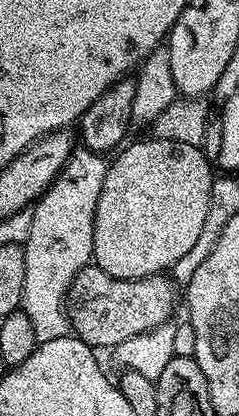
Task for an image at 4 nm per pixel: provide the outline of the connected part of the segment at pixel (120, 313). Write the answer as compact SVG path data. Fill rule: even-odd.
M95 264L83 267L75 276L69 289L67 313L72 333L83 339L89 346L100 348L109 346L115 348L123 344L123 340L131 340L140 334L146 334L157 326L164 326L173 314L173 286L168 277L152 274L150 278L116 278Z

